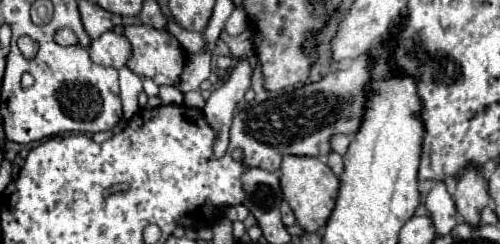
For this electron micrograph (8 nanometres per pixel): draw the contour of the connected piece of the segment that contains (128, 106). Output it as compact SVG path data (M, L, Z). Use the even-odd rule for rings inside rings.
M123 66L123 68L119 70L119 84L121 84L123 114L125 114L125 118L129 120L129 118L139 110L139 106L137 106L137 96L139 96L139 92L143 90L141 78L139 78L135 72L131 72L127 66Z

